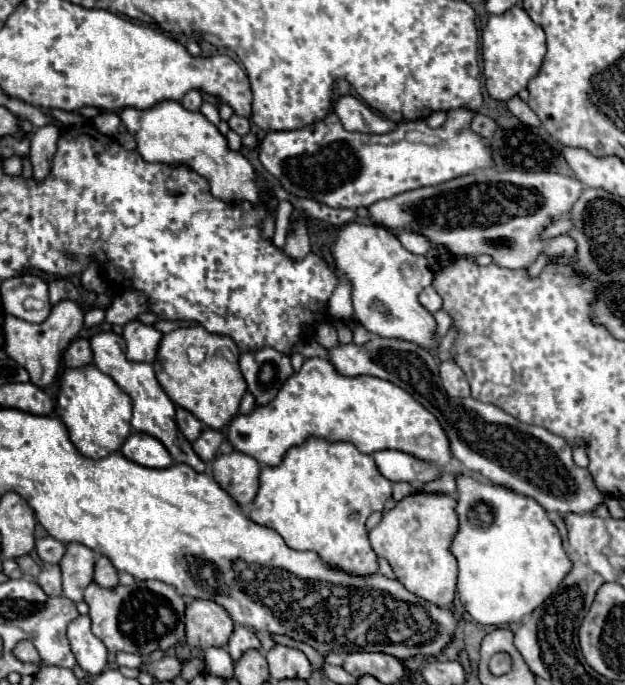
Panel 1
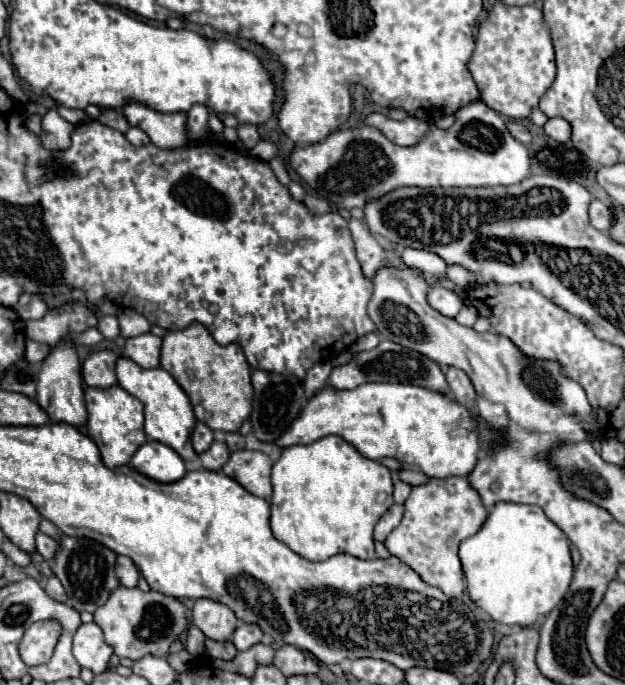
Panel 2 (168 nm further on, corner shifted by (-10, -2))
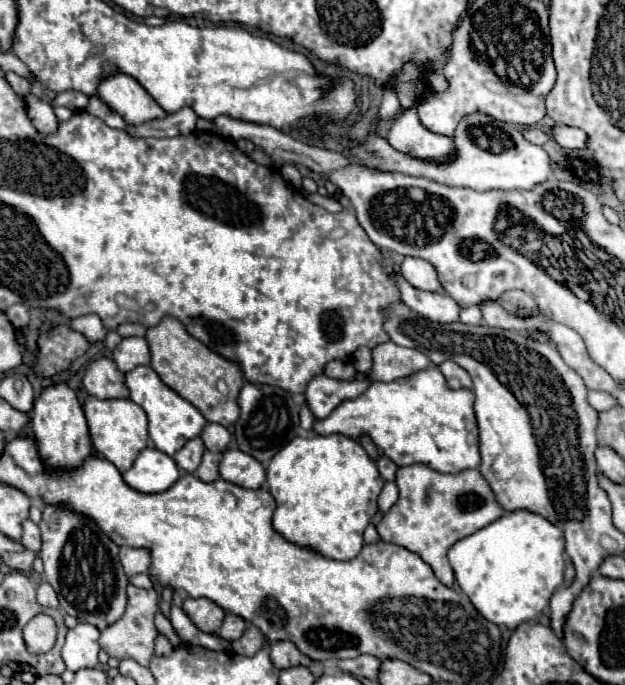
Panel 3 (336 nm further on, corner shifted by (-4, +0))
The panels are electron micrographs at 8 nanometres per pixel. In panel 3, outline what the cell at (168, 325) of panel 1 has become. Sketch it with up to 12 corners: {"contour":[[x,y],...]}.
{"contour":[[138,323],[116,329],[120,337],[144,337],[146,329]]}

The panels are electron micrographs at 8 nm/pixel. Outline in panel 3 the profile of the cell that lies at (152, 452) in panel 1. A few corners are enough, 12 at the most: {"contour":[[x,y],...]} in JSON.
{"contour":[[144,449],[122,477],[140,493],[162,493],[180,469],[166,453]]}

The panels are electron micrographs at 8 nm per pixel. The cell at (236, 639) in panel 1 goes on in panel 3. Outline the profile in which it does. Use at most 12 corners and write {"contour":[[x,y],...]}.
{"contour":[[226,613],[218,635],[234,641],[244,633],[246,621]]}

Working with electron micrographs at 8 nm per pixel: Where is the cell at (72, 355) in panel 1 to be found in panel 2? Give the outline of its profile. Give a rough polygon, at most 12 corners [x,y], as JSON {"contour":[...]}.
{"contour":[[94,351],[82,365],[90,387],[116,385],[116,353]]}

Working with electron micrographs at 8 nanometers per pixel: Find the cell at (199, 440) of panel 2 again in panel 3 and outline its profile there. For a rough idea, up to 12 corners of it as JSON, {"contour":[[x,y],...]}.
{"contour":[[200,437],[188,441],[176,455],[176,465],[194,473],[202,461]]}

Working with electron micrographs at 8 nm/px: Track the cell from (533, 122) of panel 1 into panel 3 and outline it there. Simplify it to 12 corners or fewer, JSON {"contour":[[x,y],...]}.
{"contour":[[554,127],[554,139],[566,149],[584,149],[586,133],[576,127]]}

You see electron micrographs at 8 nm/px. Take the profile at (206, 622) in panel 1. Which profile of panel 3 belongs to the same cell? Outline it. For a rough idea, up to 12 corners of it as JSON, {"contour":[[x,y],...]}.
{"contour":[[184,599],[182,609],[198,629],[216,633],[222,607],[200,599]]}

